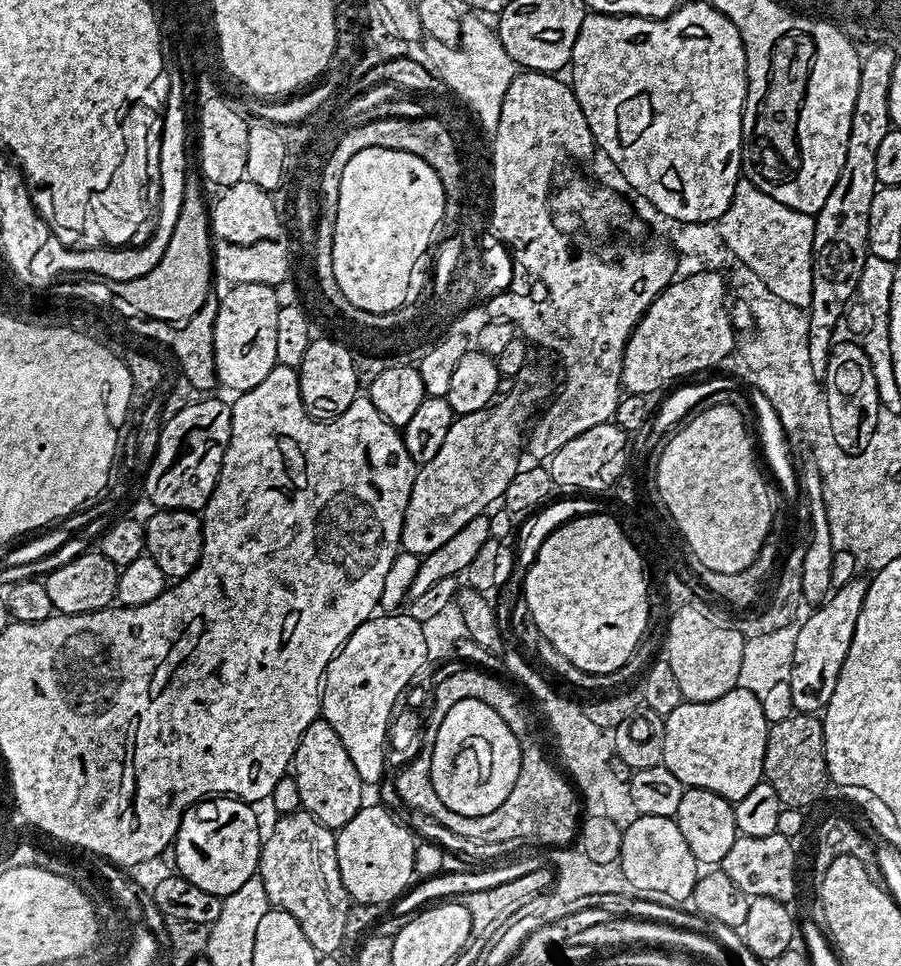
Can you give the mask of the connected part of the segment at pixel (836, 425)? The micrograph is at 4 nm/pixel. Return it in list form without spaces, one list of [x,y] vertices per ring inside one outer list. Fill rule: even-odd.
[[[852,338],[833,343],[826,370],[822,377],[826,407],[830,409],[830,427],[838,446],[846,450],[846,454],[856,458],[866,450],[867,443],[879,424],[880,381],[876,379],[876,369],[870,366],[870,358],[866,358],[863,343]]]

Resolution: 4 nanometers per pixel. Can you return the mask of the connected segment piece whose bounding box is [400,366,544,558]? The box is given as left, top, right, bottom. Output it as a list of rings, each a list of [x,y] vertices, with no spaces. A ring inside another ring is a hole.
[[[525,366],[511,381],[512,393],[504,401],[501,399],[474,414],[453,419],[438,454],[434,454],[430,462],[419,465],[416,473],[400,535],[400,546],[405,553],[408,551],[415,558],[434,554],[434,550],[446,546],[466,522],[485,515],[503,497],[506,486],[510,486],[514,474],[522,467],[520,452],[522,456],[526,448],[523,424],[533,419],[536,403],[544,396],[536,385],[539,380],[532,366]]]

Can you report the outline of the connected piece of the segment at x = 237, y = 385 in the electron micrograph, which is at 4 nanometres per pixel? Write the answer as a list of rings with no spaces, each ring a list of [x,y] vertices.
[[[238,284],[231,291],[228,297],[223,297],[220,305],[216,337],[216,378],[232,394],[239,394],[258,386],[258,382],[262,382],[262,378],[266,378],[266,374],[276,368],[274,326],[277,305],[264,300],[270,292],[269,285],[266,284]]]

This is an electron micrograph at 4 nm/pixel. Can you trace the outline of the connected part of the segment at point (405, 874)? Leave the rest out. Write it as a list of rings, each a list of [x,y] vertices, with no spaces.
[[[361,808],[344,828],[336,832],[338,870],[349,897],[357,904],[382,903],[387,906],[399,900],[409,891],[416,876],[414,858],[417,843],[411,830],[399,824],[386,809]]]

